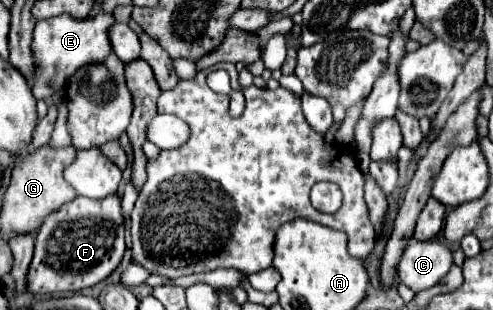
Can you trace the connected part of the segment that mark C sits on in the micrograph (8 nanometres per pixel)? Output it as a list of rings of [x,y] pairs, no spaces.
[[[411,242],[399,266],[399,280],[413,292],[427,290],[443,280],[453,264],[451,250],[437,242]]]

